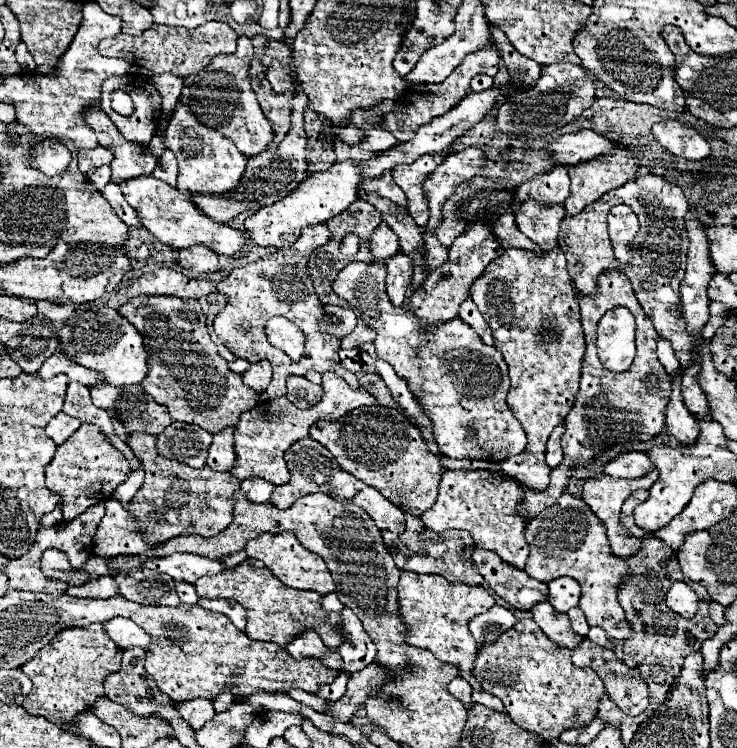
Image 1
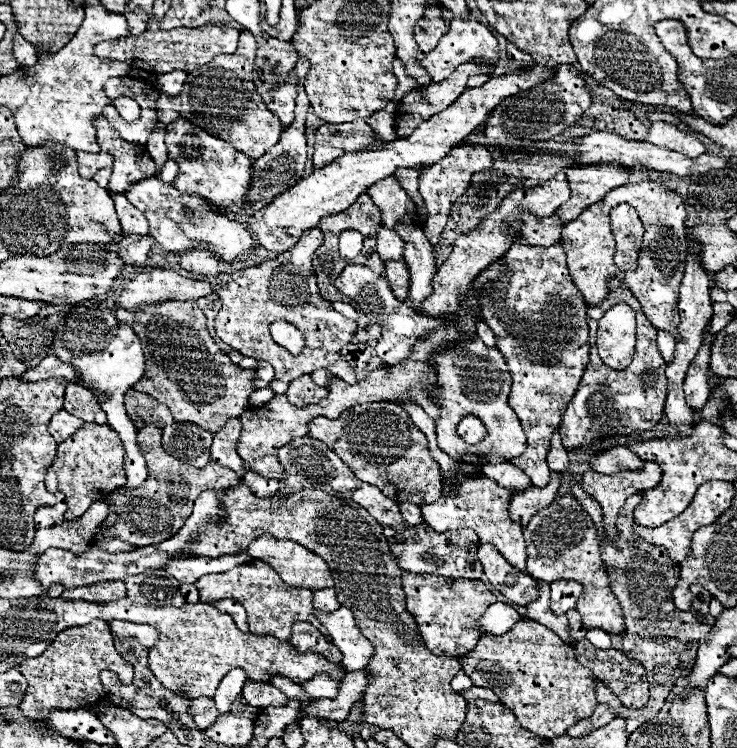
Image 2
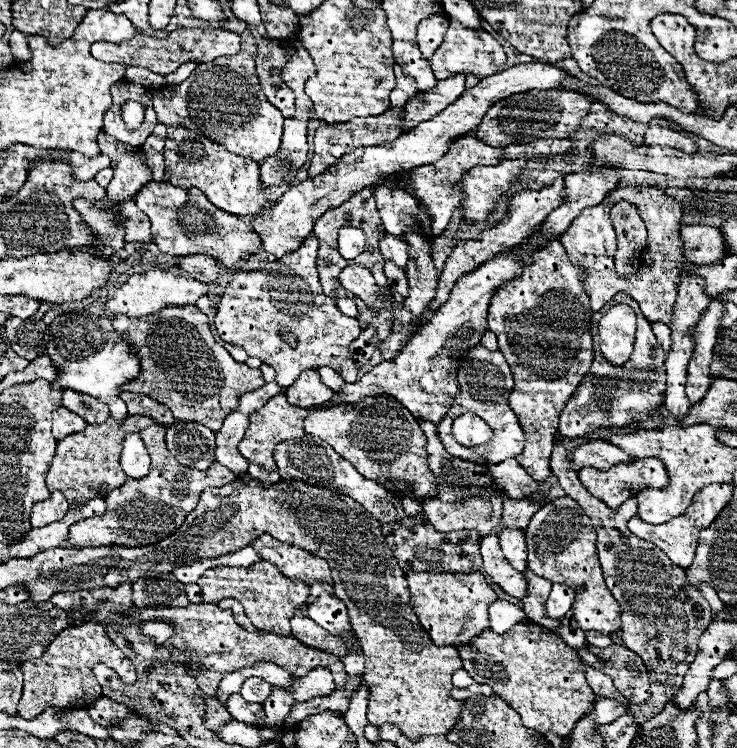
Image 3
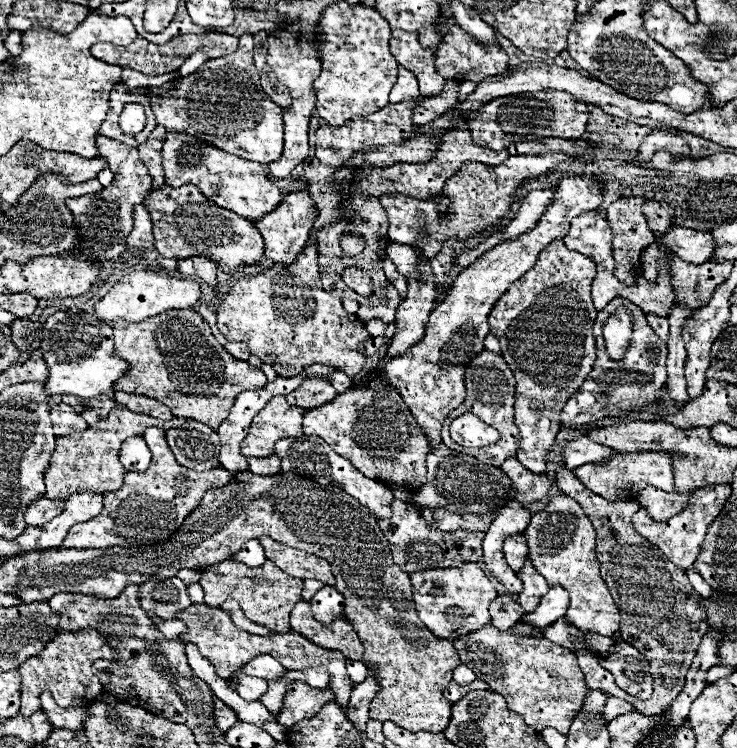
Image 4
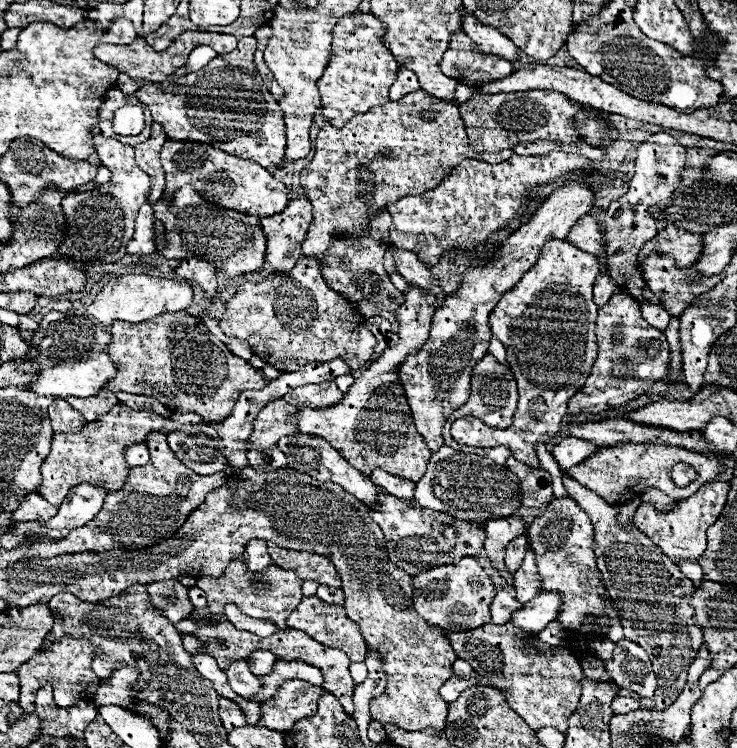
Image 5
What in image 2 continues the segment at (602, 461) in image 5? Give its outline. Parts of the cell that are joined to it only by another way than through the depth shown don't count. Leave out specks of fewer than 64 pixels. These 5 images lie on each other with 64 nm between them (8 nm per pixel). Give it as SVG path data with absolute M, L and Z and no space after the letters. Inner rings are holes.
M646 462L644 470L620 472L614 476L586 472L582 478L582 488L592 500L596 500L600 504L606 534L610 538L614 538L614 536L618 536L616 516L618 516L618 510L624 506L624 500L640 490L654 488L660 482L660 478L662 478L660 466L654 462Z

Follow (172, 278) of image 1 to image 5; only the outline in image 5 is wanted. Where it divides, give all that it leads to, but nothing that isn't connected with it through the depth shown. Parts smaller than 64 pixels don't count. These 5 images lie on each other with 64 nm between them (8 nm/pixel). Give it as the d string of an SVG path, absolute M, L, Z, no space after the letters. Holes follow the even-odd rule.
M124 274L110 280L104 290L88 304L88 314L96 320L96 324L110 326L114 320L124 320L132 324L140 324L164 312L186 310L194 300L194 288L190 284L182 284L176 280L156 278L148 274Z

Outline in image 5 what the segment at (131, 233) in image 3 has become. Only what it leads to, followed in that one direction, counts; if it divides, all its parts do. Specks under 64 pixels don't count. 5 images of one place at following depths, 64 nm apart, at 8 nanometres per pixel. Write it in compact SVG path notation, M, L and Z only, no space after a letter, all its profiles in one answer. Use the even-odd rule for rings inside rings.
M146 202L140 206L138 216L136 216L136 230L132 240L128 242L128 252L130 254L150 254L156 252L154 244L154 214L152 206Z

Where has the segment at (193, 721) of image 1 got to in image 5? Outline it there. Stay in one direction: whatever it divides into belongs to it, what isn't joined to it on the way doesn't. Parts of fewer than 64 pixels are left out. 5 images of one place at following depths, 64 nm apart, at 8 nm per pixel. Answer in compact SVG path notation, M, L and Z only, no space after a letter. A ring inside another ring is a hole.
M220 698L218 714L220 714L222 726L224 726L228 732L230 732L230 730L234 730L234 728L238 728L238 726L242 726L242 724L246 722L246 720L244 720L242 710L240 710L234 702L230 702L230 700L226 700L226 698Z

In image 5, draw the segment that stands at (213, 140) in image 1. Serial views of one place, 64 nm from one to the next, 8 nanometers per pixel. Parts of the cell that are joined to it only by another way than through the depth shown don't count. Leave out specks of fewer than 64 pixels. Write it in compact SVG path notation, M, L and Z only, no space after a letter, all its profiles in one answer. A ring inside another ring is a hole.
M166 140L166 144L162 146L160 162L166 170L166 190L164 190L166 196L190 184L208 202L214 202L222 208L236 210L248 216L264 218L278 214L286 208L288 190L266 168L262 168L252 160L242 160L238 156L226 154L218 148L212 148L210 144L194 142L194 140L180 140L180 142Z

